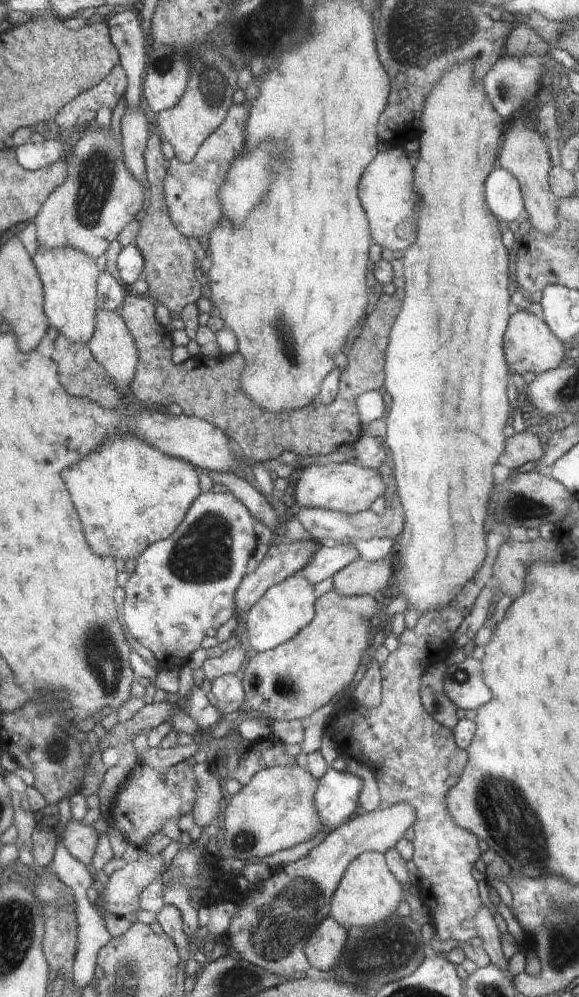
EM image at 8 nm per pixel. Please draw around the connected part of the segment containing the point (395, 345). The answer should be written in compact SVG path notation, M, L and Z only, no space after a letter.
M466 62L464 66L454 66L448 70L448 78L440 82L440 90L432 94L432 102L428 102L428 118L424 118L424 138L420 138L420 150L418 150L418 162L416 164L416 196L420 198L417 208L420 214L420 238L416 238L416 246L408 246L404 251L404 258L401 259L404 268L404 280L406 280L406 296L404 296L404 314L396 318L396 326L392 326L392 346L388 346L388 394L392 396L390 412L386 418L385 447L390 455L390 464L393 469L392 491L398 496L400 504L404 506L404 532L399 536L400 546L398 556L402 568L395 569L395 577L389 594L403 596L406 607L404 610L415 610L418 613L435 608L448 606L458 592L474 579L476 572L484 564L488 554L488 544L486 544L486 532L484 532L484 518L488 510L488 500L490 492L494 488L494 478L492 478L492 466L502 458L504 454L504 424L510 416L510 406L506 398L506 386L508 386L508 370L504 362L504 352L502 352L502 336L508 326L508 274L510 273L511 261L508 259L508 252L502 244L502 234L498 228L498 222L494 214L488 210L488 204L484 200L484 180L494 168L494 160L498 154L498 142L502 138L502 118L496 114L494 106L490 104L481 82L474 80L472 62Z

